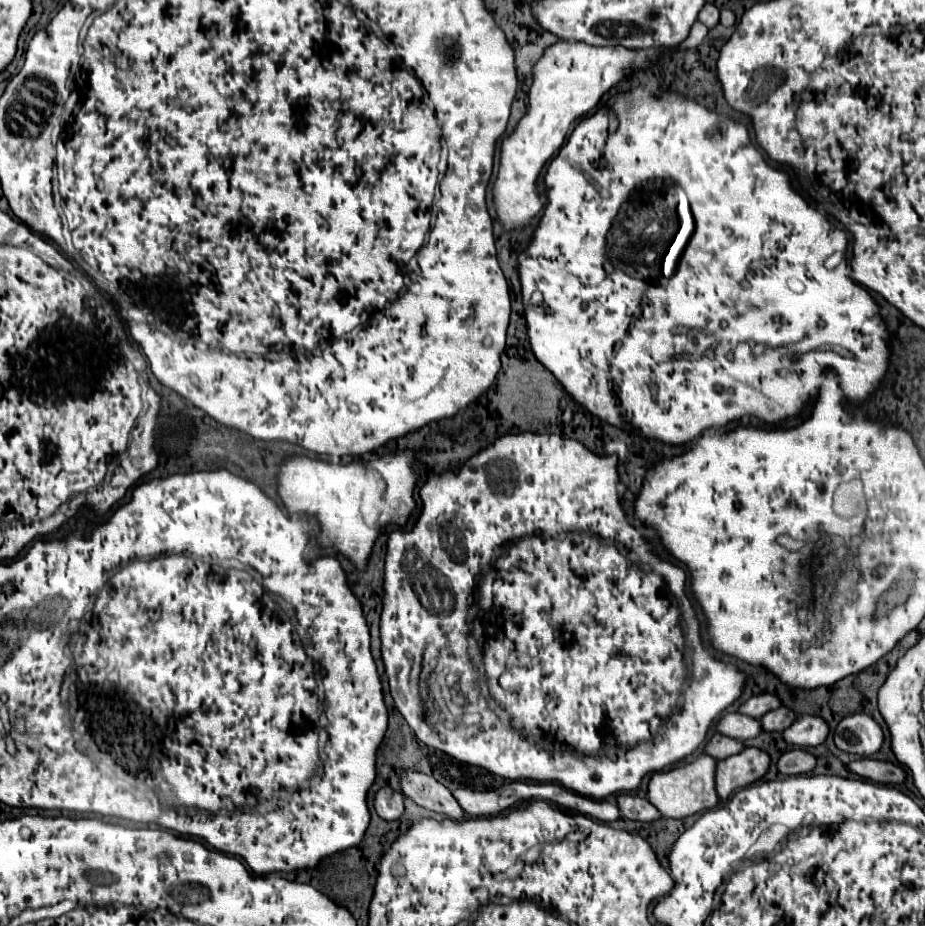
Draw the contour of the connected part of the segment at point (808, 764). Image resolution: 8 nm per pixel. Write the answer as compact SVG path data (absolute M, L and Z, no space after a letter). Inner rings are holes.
M800 748L782 754L782 758L778 760L778 770L786 776L798 776L798 774L812 772L814 766L816 766L816 756Z

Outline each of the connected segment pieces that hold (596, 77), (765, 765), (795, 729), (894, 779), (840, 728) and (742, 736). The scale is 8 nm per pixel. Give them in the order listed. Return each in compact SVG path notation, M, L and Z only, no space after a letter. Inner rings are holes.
M558 42L546 48L544 56L534 66L534 82L530 86L528 114L518 122L516 130L504 138L500 172L494 184L496 212L506 230L522 228L542 208L542 198L536 192L536 180L544 164L560 150L570 124L588 114L618 80L628 76L632 68L650 66L658 50L628 50L628 48L598 48L582 42Z
M744 748L740 754L718 762L716 790L722 802L726 802L736 788L744 788L760 780L770 768L770 754L760 748Z
M800 716L788 730L784 730L784 740L796 746L818 746L830 734L830 726L820 716Z
M862 758L862 760L850 762L848 766L858 776L878 782L878 784L902 784L906 780L906 770L900 764L892 764L892 762L884 762L884 760Z
M850 714L834 730L834 742L840 750L858 756L872 756L884 744L882 726L870 714Z
M726 714L718 726L718 732L730 736L730 738L738 738L738 740L748 740L748 738L756 738L758 734L764 732L760 718L750 718L746 714Z

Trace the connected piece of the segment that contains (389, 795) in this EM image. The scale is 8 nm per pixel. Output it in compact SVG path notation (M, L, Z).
M382 788L374 798L374 808L384 820L398 820L404 812L404 798L392 788Z

